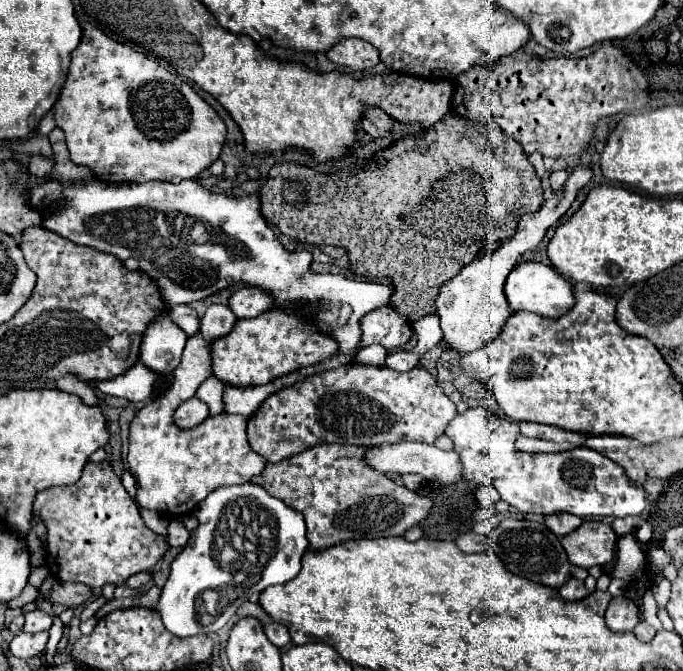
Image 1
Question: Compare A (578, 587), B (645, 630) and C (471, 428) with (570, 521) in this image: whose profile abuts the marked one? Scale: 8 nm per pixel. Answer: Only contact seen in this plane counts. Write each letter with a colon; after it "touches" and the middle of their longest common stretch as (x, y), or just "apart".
A: apart
B: apart
C: touches (565, 512)

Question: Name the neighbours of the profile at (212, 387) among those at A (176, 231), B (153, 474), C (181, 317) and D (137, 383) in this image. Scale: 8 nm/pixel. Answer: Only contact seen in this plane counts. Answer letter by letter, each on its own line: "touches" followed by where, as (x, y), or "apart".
A: touches (223, 398)
B: touches (200, 384)
C: apart
D: apart

